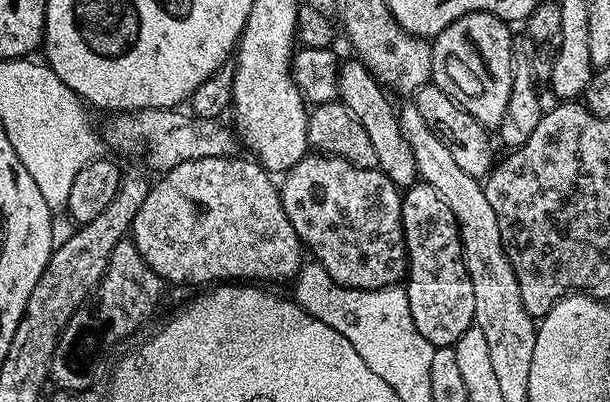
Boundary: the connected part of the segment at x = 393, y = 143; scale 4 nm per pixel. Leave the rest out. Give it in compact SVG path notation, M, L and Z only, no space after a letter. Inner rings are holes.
M361 60L343 61L338 71L338 98L364 124L368 140L372 140L372 149L376 152L377 169L384 171L400 188L409 188L419 181L416 168L416 156L412 154L412 144L402 131L399 111L386 99L387 91L381 82L371 74Z

